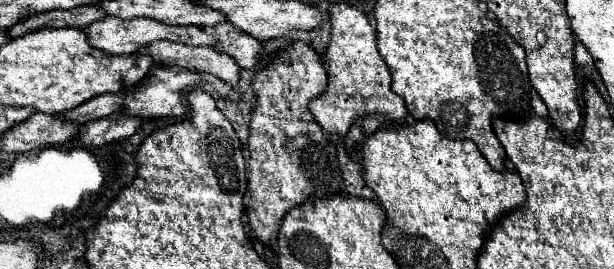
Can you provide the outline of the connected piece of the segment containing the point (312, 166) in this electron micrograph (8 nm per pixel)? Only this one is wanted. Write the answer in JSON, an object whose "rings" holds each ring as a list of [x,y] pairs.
{"rings":[[[297,41],[293,47],[277,55],[269,69],[263,69],[255,75],[253,89],[257,93],[257,105],[251,117],[251,135],[249,135],[249,197],[245,207],[249,209],[249,227],[255,237],[265,245],[271,245],[279,235],[279,227],[287,211],[309,201],[311,197],[331,197],[345,191],[345,181],[339,169],[337,147],[331,145],[329,137],[317,125],[309,111],[309,101],[321,95],[327,89],[327,71],[321,65],[317,53],[307,47],[303,41]]]}

